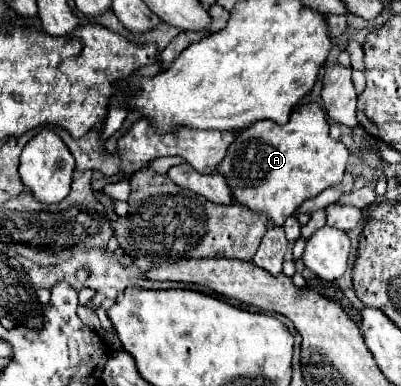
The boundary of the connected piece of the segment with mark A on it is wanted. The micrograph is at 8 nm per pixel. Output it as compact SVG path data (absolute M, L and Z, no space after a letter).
M300 104L292 110L284 126L272 120L260 120L240 130L216 172L226 178L234 202L258 216L266 216L272 226L282 226L304 200L336 186L344 176L348 148L340 140L332 140L328 130L326 112L318 104Z

